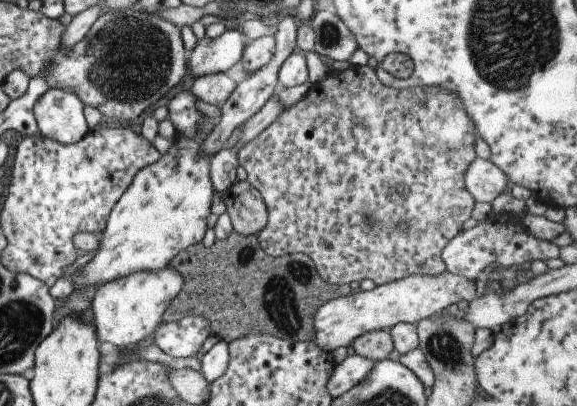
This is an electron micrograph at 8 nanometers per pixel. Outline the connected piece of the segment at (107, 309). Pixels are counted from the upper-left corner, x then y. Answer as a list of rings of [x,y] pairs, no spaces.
[[[171,265],[157,273],[141,271],[101,285],[91,298],[90,305],[99,343],[113,343],[121,348],[147,339],[160,325],[161,319],[166,319],[169,306],[182,289],[183,276]]]

